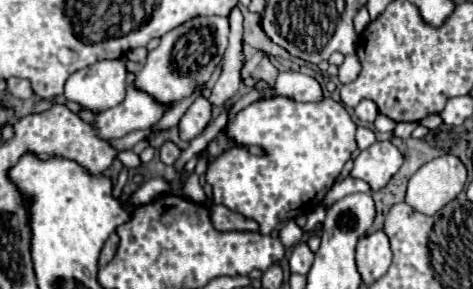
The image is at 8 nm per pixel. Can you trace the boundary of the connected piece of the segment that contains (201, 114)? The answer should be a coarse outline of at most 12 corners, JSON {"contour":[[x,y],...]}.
{"contour":[[198,97],[180,119],[180,139],[192,141],[210,123],[212,105]]}

